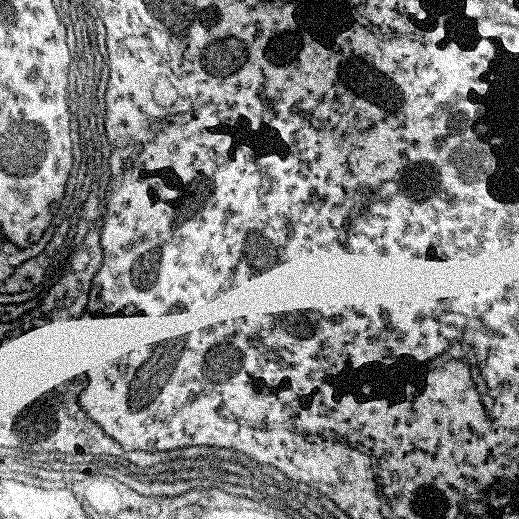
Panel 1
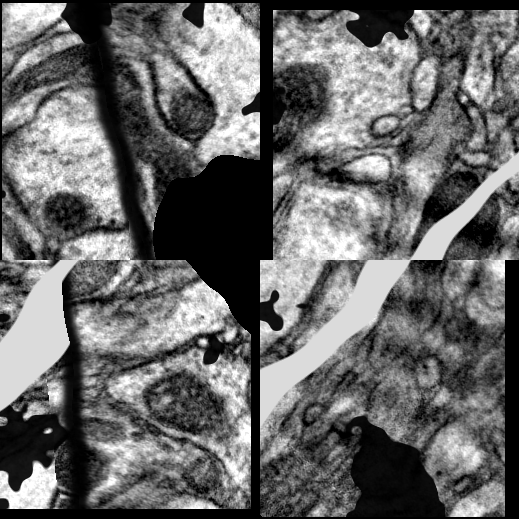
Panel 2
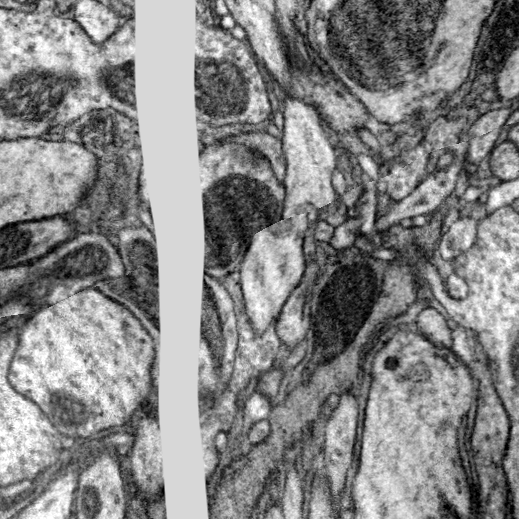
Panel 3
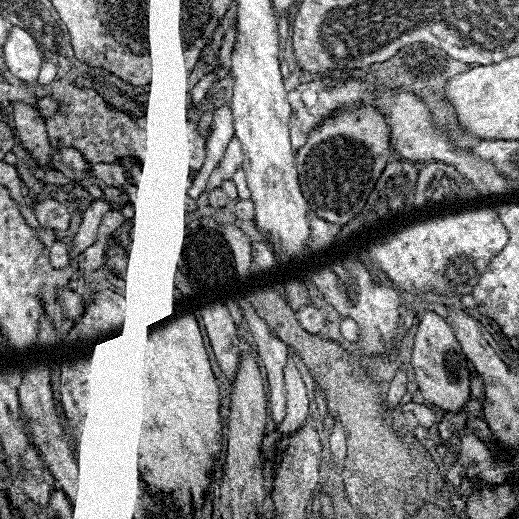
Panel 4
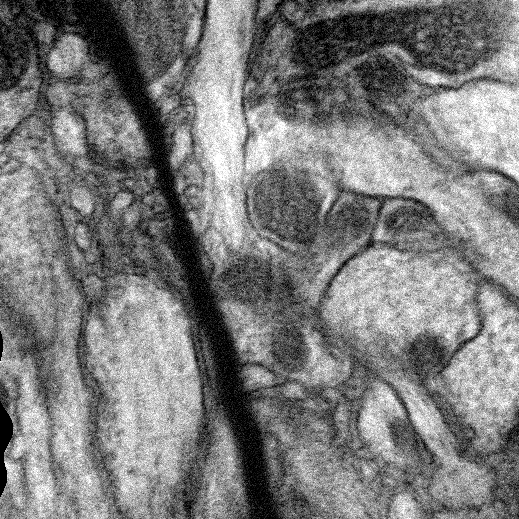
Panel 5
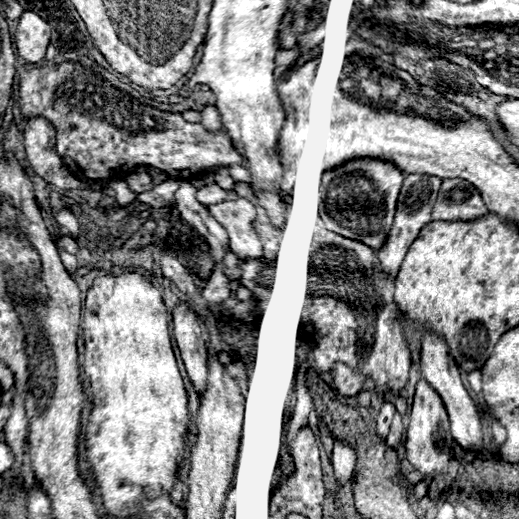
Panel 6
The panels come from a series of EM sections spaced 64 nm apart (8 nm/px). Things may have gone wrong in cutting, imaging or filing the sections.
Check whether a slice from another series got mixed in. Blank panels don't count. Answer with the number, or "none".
1

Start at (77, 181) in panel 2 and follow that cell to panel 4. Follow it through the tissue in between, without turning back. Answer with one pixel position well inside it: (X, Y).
(432, 233)

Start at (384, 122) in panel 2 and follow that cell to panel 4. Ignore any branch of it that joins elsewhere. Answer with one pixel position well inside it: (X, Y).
(60, 257)

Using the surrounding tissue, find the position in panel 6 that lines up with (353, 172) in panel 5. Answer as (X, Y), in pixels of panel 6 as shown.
(420, 155)

